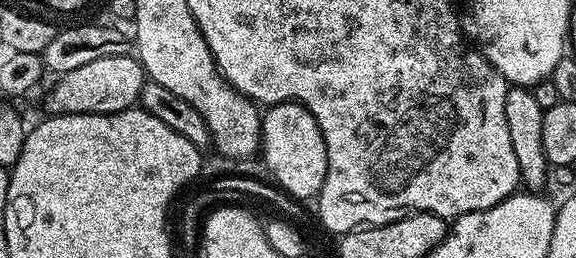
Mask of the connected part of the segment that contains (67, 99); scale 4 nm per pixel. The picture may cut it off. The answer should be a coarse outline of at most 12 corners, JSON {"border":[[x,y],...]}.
{"border":[[138,56],[96,59],[62,74],[52,114],[120,113],[145,84]]}

